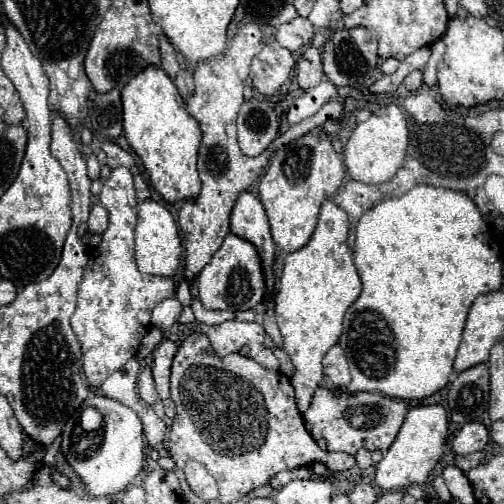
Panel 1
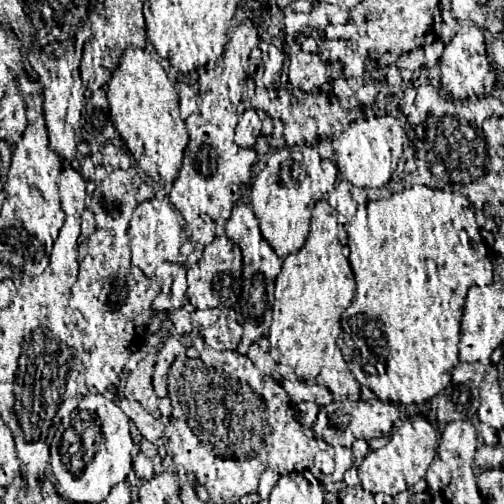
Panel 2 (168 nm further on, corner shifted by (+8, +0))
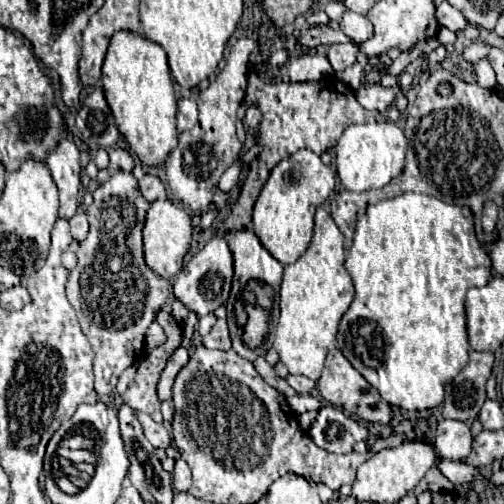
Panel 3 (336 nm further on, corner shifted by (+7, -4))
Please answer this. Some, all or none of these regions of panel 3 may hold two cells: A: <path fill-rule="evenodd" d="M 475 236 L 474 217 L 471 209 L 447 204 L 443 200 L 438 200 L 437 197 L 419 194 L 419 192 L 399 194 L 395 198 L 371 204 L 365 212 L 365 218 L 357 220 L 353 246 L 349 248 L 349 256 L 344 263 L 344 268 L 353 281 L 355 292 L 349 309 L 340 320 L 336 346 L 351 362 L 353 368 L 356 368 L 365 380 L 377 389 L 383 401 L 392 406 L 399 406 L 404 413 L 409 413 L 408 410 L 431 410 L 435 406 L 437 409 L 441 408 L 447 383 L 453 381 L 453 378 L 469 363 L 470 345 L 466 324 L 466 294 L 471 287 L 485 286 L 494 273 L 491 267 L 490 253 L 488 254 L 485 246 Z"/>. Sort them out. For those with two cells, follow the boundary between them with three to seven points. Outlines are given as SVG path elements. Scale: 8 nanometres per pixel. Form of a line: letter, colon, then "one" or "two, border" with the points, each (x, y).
A: one

